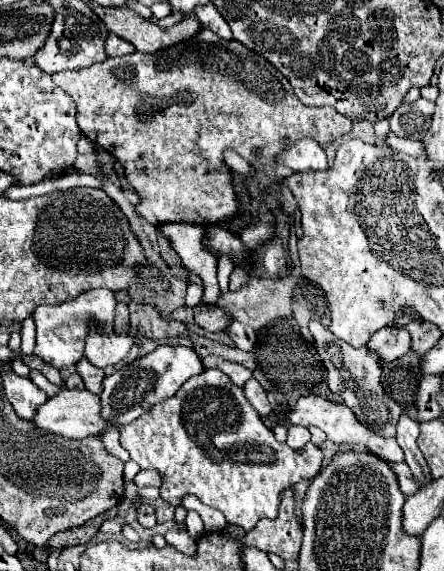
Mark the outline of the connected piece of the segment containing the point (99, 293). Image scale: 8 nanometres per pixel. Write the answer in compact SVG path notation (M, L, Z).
M94 288L88 292L82 292L74 300L66 300L56 306L42 305L37 307L33 314L36 324L36 356L42 356L48 364L62 370L68 366L74 366L84 356L84 338L90 334L90 320L96 322L98 334L112 334L114 328L114 316L116 316L116 300L114 292L108 288Z

